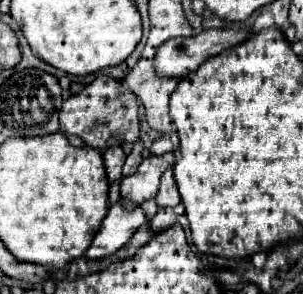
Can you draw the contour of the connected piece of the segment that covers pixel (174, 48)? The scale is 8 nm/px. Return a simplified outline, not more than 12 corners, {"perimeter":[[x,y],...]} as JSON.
{"perimeter":[[208,29],[166,41],[160,75],[184,77],[252,31]]}

